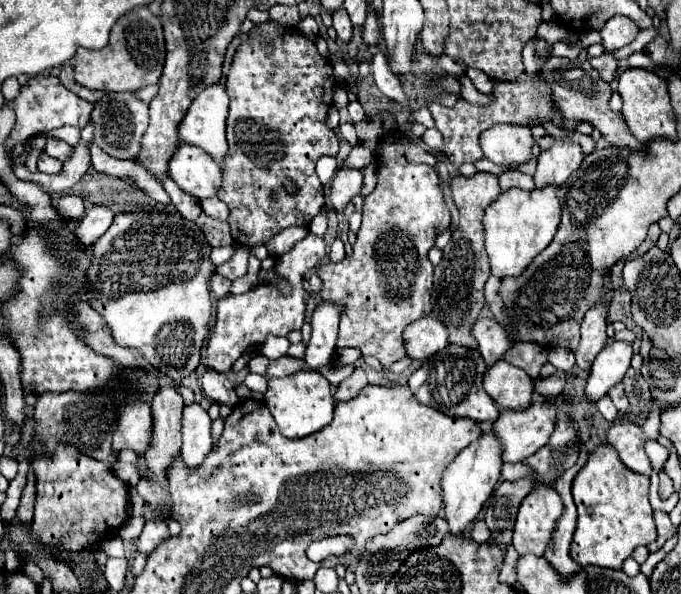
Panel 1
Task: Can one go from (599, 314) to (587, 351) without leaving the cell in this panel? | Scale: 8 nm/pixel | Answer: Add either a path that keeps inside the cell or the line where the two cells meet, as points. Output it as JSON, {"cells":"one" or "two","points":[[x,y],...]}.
{"cells":"one","points":[[592,333]]}

